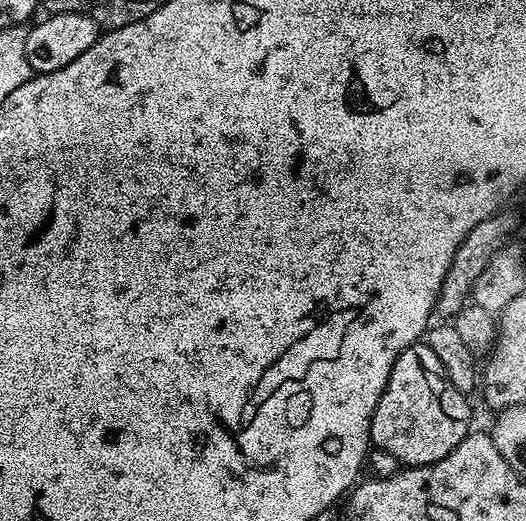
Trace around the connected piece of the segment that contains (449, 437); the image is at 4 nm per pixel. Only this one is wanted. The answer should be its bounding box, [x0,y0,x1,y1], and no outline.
[371,342,472,467]

